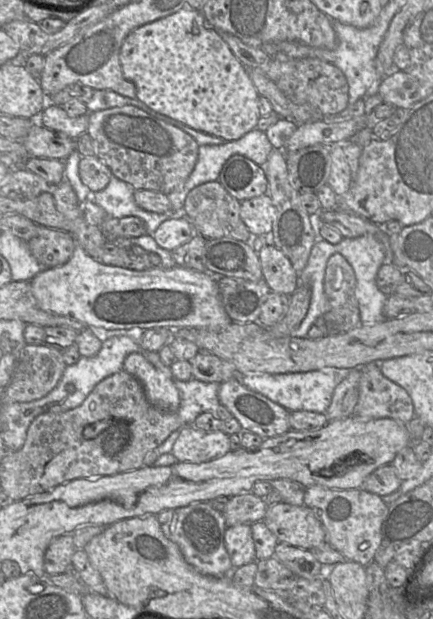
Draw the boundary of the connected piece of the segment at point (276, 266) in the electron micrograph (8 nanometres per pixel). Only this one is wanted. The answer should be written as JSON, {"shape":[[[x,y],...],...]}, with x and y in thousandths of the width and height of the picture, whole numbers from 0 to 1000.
{"shape":[[[630,396],[596,409],[607,451],[628,472],[670,478],[688,465],[688,441],[665,415]]]}

